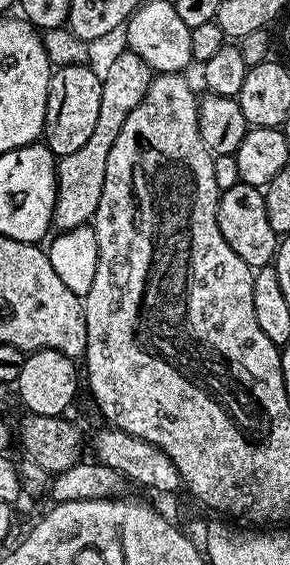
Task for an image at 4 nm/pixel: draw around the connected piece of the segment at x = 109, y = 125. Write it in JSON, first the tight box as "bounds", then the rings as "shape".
{"bounds":[53,51,152,231],"shape":[[[123,51],[110,61],[106,73],[101,74],[102,94],[100,95],[100,115],[96,119],[96,127],[88,143],[72,155],[57,158],[58,194],[54,204],[53,228],[58,231],[77,228],[91,220],[100,203],[100,191],[104,187],[104,167],[108,167],[108,151],[112,151],[112,143],[116,143],[116,135],[120,135],[120,127],[124,127],[124,119],[138,106],[150,86],[152,71],[140,55]]]}

